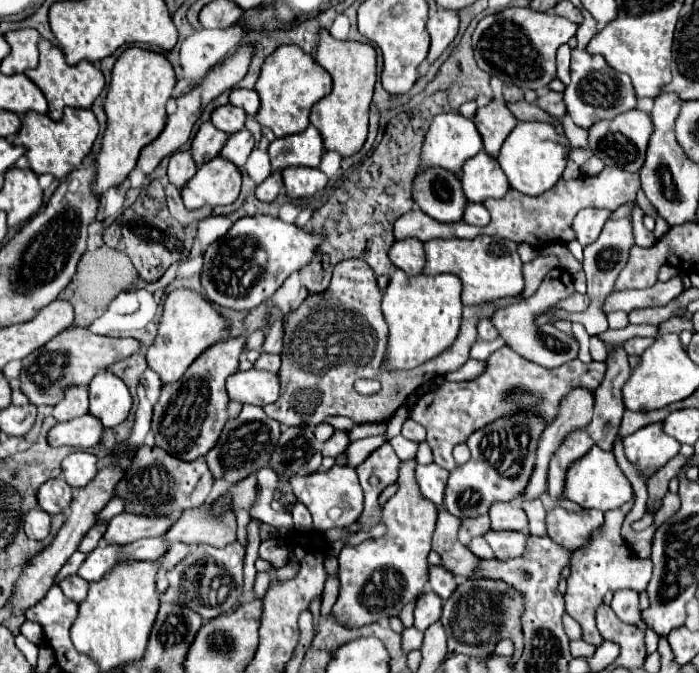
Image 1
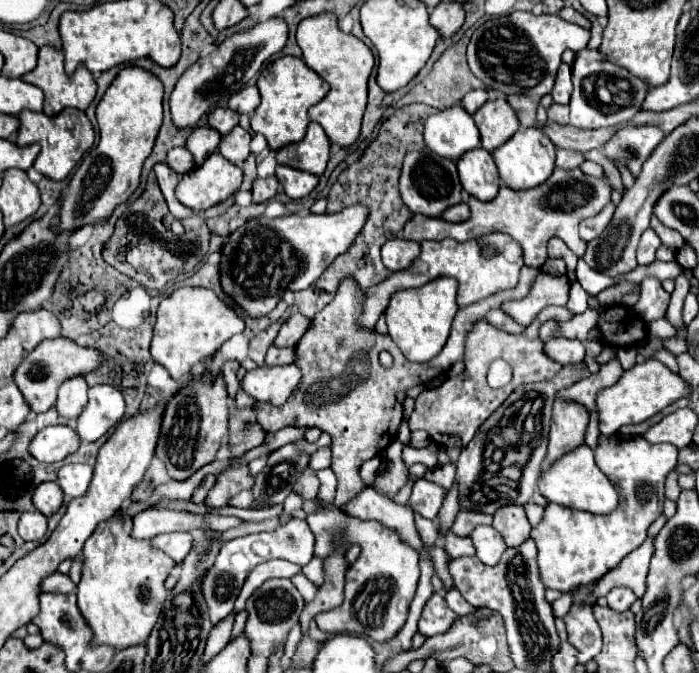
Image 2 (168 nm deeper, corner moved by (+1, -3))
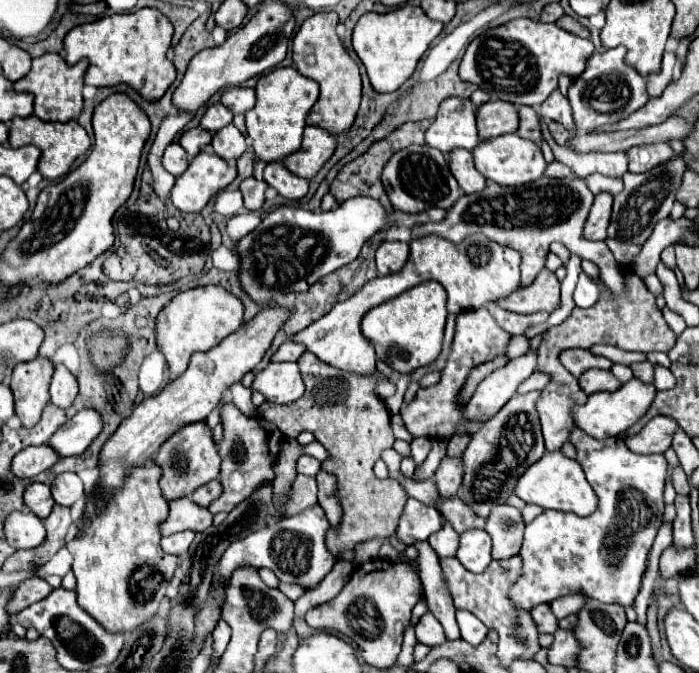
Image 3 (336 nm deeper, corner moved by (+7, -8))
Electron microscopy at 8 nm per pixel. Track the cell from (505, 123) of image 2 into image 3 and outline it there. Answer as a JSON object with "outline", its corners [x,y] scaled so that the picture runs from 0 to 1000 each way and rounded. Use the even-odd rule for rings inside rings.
{"outline":[[[698,150],[681,165],[684,204],[687,210],[707,207],[741,192],[741,165],[732,153],[724,150]]]}

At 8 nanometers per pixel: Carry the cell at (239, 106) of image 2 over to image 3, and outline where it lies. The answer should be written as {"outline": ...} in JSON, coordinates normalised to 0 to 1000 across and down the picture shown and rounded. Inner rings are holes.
{"outline":[[[332,129],[318,138],[318,156],[329,162],[335,171],[338,168],[355,168],[363,159],[363,132],[349,132],[349,129]]]}

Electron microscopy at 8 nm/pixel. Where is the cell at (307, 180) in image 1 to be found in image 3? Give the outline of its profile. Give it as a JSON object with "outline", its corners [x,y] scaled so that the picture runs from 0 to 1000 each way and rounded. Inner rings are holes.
{"outline":[[[401,239],[381,242],[378,248],[378,269],[392,278],[403,293],[426,299],[441,287],[441,269],[415,257]]]}

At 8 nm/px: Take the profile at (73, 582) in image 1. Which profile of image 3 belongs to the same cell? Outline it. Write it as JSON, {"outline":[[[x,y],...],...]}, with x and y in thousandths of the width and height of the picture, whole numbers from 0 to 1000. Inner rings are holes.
{"outline":[[[40,857],[40,860],[34,860],[34,863],[29,866],[29,872],[23,875],[17,893],[11,896],[11,908],[14,908],[17,914],[23,914],[26,908],[31,908],[31,905],[37,905],[40,899],[46,899],[46,896],[69,887],[72,881],[74,881],[74,872],[72,872],[63,860],[57,860],[57,857]]]}

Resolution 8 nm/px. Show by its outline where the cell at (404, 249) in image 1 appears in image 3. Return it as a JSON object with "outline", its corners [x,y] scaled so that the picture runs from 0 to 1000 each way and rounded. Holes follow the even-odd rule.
{"outline":[[[549,358],[549,361],[541,367],[541,373],[538,373],[541,406],[544,406],[544,409],[567,406],[572,397],[581,394],[584,379],[587,379],[584,361],[572,361],[572,358]]]}

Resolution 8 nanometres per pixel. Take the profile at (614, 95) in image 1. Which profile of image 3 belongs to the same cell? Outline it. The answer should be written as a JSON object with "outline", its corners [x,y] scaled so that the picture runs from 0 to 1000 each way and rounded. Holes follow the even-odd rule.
{"outline":[[[878,70],[867,79],[850,79],[841,88],[835,108],[818,117],[813,132],[813,150],[818,156],[821,186],[830,198],[847,198],[864,186],[890,180],[918,156],[924,156],[924,150],[930,147],[924,135],[924,117],[893,94],[893,82],[893,70]]]}

